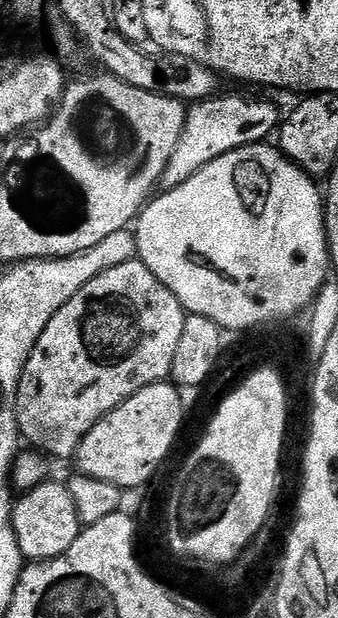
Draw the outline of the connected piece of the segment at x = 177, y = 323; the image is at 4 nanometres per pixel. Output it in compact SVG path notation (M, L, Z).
M139 259L127 261L118 267L110 267L106 271L102 271L102 275L90 279L90 283L86 283L86 287L82 287L82 291L78 291L78 295L74 295L74 299L70 299L70 303L66 303L61 307L58 315L54 315L54 319L50 319L46 331L42 331L42 339L38 339L38 343L26 363L26 371L22 375L22 383L18 383L18 391L16 392L16 414L18 415L18 423L20 424L21 438L27 444L29 441L32 444L29 446L33 450L39 451L49 458L75 458L82 439L86 439L88 432L103 417L110 415L110 411L114 411L119 405L126 403L126 399L130 399L138 391L142 391L151 385L161 384L171 374L174 354L177 351L178 343L182 336L182 323L184 322L185 316L186 310L181 305L180 300Z

